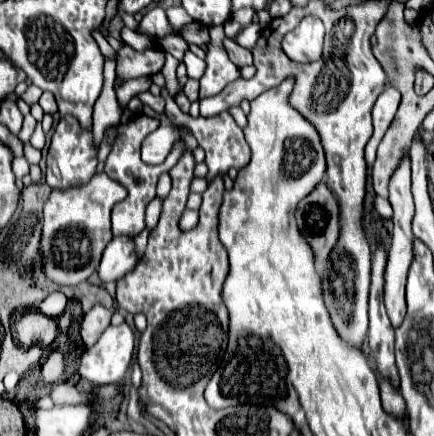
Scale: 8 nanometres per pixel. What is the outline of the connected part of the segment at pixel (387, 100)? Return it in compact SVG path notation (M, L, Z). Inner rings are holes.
M386 80L386 88L384 92L378 96L374 108L372 108L372 124L374 124L374 134L372 138L368 140L368 166L374 164L374 158L376 158L376 148L382 140L382 136L386 134L396 110L398 110L398 104L400 104L400 90L396 86L390 84L390 80Z

